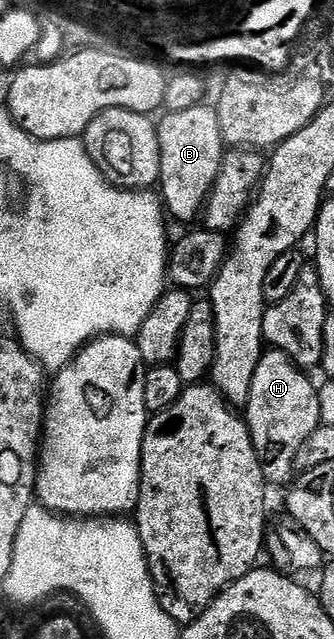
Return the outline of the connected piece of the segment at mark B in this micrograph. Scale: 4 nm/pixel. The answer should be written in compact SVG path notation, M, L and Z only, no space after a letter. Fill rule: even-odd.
M204 103L197 107L189 107L189 111L167 113L164 121L158 122L159 142L161 143L161 175L157 186L158 196L161 198L164 210L172 218L179 221L191 221L200 216L203 206L207 204L207 197L211 194L213 183L221 171L221 163L225 146L221 135L221 123L217 119L215 105Z

